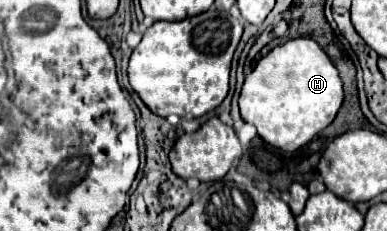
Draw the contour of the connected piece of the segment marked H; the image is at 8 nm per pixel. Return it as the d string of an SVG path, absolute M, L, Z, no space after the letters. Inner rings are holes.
M309 38L289 40L273 48L267 56L263 56L253 68L253 72L247 74L241 96L239 96L241 118L253 124L257 128L257 134L265 142L285 152L295 152L297 148L305 146L315 134L327 128L333 122L341 104L343 104L343 82L337 74L337 68L329 60L329 56L321 50L321 46Z

